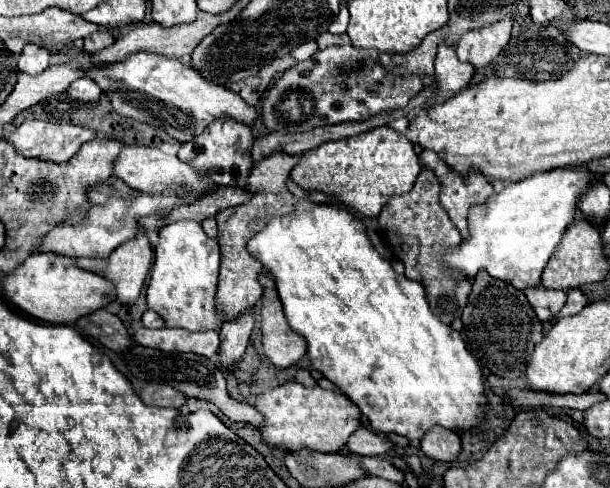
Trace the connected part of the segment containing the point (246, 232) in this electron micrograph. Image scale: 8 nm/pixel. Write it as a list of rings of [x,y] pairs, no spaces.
[[[271,154],[269,158],[257,162],[253,166],[249,182],[247,182],[249,190],[253,190],[255,196],[251,200],[247,200],[245,204],[225,208],[215,216],[217,228],[219,228],[217,242],[221,246],[221,274],[219,274],[215,304],[217,304],[217,314],[221,316],[223,322],[237,320],[241,314],[249,312],[261,298],[261,284],[259,284],[257,276],[263,266],[247,254],[245,244],[257,230],[261,230],[265,226],[265,222],[269,218],[283,216],[293,210],[291,206],[295,204],[295,198],[287,190],[285,180],[289,178],[289,172],[297,162],[299,162],[299,156],[287,156],[287,154]]]

